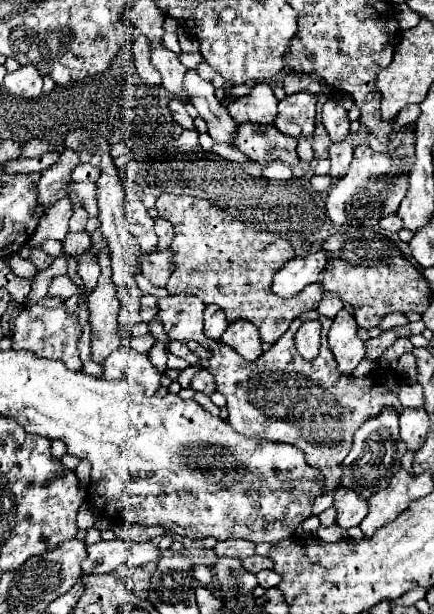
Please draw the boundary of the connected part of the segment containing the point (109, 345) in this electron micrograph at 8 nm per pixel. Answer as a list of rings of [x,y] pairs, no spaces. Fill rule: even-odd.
[[[101,253],[99,255],[99,265],[101,265],[101,275],[99,275],[99,283],[97,287],[87,295],[87,303],[89,303],[89,323],[93,327],[91,331],[91,359],[99,365],[103,365],[103,361],[121,345],[125,345],[115,331],[115,321],[117,321],[117,313],[119,313],[119,299],[115,293],[115,283],[111,281],[111,267],[109,267],[109,255]]]

